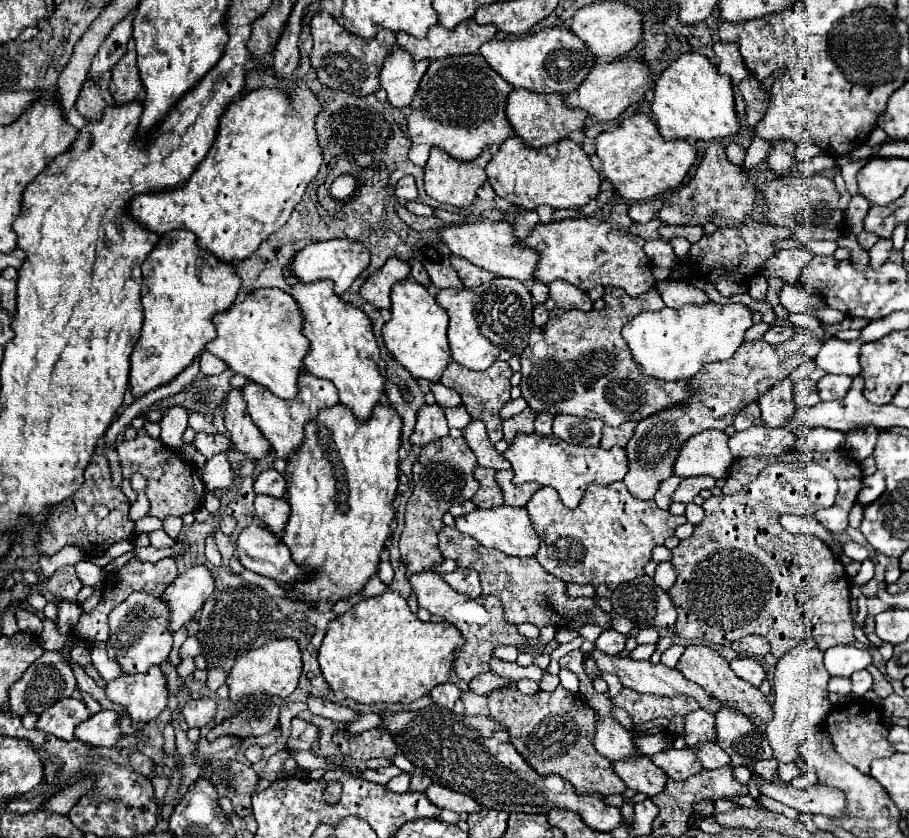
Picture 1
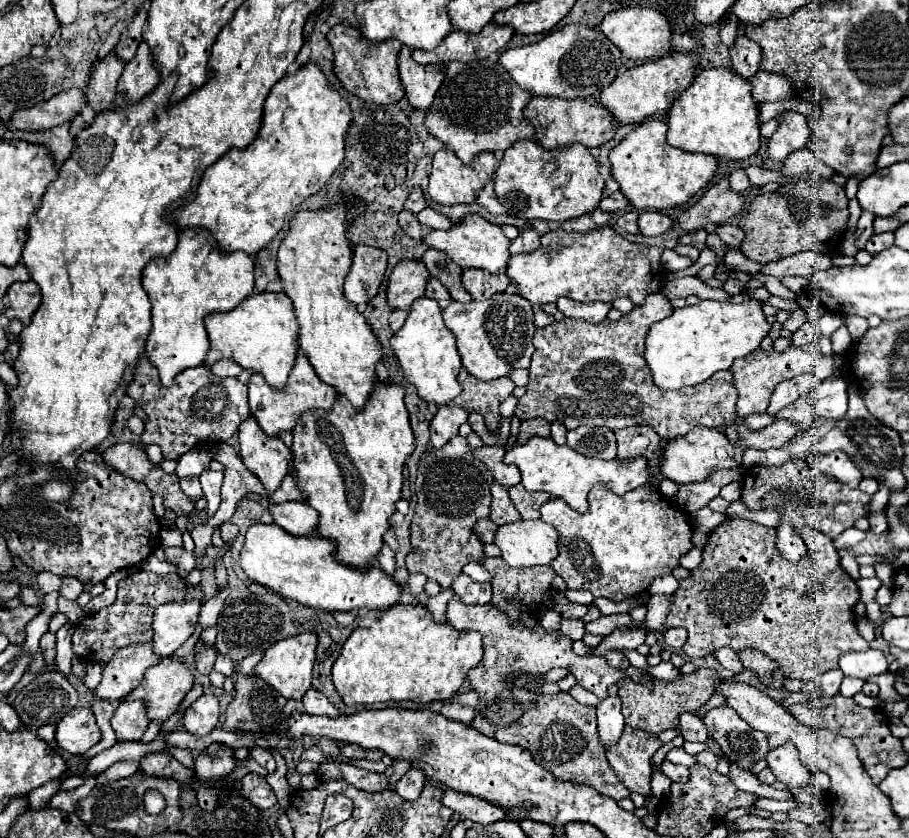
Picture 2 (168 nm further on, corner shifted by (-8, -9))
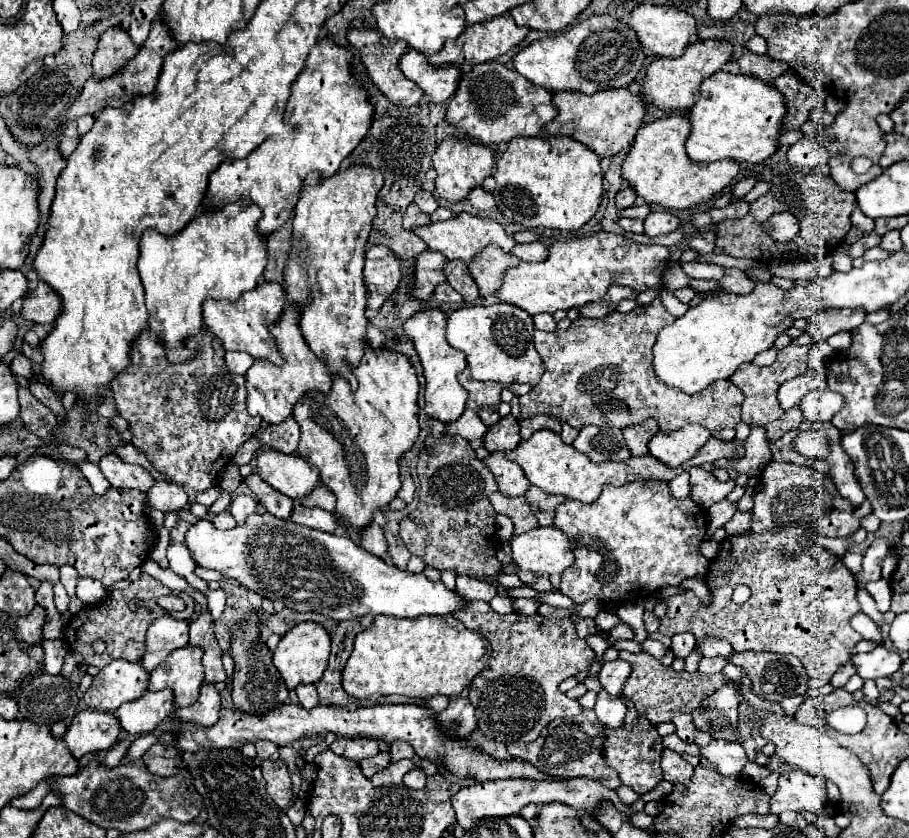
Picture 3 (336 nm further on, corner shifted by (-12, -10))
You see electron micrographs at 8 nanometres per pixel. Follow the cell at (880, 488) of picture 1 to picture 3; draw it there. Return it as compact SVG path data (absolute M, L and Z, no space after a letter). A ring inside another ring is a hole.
M877 537L864 554L864 566L856 574L858 580L881 579L881 563L890 551L891 543L887 538Z

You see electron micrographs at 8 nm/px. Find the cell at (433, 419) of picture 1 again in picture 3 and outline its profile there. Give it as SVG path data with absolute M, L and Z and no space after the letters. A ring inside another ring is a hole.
M464 410L464 414L456 420L456 422L448 422L444 428L444 434L458 434L466 440L474 440L474 438L482 438L486 432L486 426L482 424L480 416L474 414L472 410Z

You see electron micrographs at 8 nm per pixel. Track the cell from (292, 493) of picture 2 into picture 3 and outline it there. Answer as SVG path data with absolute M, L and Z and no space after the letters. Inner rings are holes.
M316 486L312 492L308 492L302 498L296 498L294 502L308 506L308 508L318 506L318 508L328 510L328 512L334 512L334 506L336 506L336 498L332 498L332 492L326 486Z

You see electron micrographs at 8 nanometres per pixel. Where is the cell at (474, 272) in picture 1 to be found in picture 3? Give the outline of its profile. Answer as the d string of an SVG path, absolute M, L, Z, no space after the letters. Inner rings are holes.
M486 246L480 254L476 254L468 270L480 288L480 296L484 300L490 300L500 290L506 270L518 264L520 264L520 258L502 252L498 246Z

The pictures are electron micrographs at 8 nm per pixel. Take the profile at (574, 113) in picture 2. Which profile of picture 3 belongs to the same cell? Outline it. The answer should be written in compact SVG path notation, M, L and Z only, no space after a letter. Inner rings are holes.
M612 88L596 92L592 96L580 92L556 92L552 96L552 104L558 108L558 116L544 128L544 134L574 138L594 150L600 158L612 158L622 148L630 146L646 114L642 98L638 94L632 94L628 88Z

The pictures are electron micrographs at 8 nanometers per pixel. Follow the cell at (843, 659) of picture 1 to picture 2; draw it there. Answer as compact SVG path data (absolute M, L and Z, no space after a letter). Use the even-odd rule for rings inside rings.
M868 649L860 653L850 651L840 657L840 669L844 671L844 676L868 679L880 673L886 673L888 661L886 661L886 655L876 649Z

